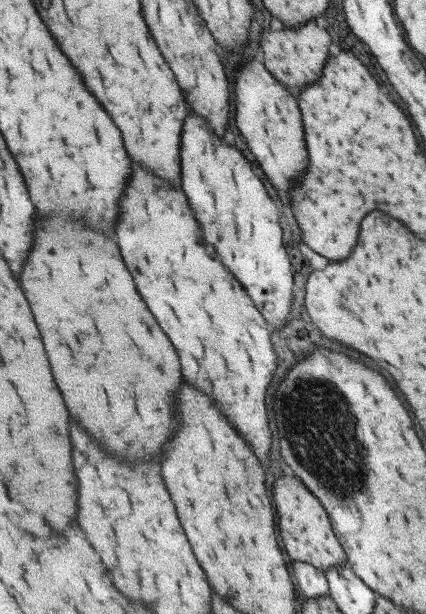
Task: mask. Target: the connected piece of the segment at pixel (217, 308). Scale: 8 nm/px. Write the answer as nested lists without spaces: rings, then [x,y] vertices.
[[[132,162],[131,166],[131,177],[129,188],[127,192],[123,194],[123,204],[121,204],[121,216],[119,216],[119,224],[115,224],[117,228],[117,244],[119,244],[119,250],[121,250],[121,256],[129,268],[129,272],[133,274],[133,280],[135,280],[135,286],[141,294],[141,298],[145,300],[147,308],[153,312],[153,316],[157,318],[159,326],[165,330],[165,334],[169,336],[169,340],[173,342],[177,354],[179,354],[179,360],[181,360],[181,368],[183,368],[183,378],[197,390],[205,392],[213,402],[219,404],[221,412],[227,416],[227,420],[235,426],[235,430],[251,444],[255,456],[259,458],[259,462],[263,464],[263,468],[269,466],[269,448],[271,448],[271,430],[269,430],[269,420],[267,420],[267,408],[265,408],[265,392],[267,392],[267,386],[275,374],[275,368],[277,368],[277,356],[273,352],[273,346],[271,346],[271,338],[269,338],[270,329],[267,330],[267,324],[263,320],[263,316],[257,312],[255,304],[249,300],[247,291],[243,290],[241,283],[237,280],[225,267],[222,262],[217,260],[215,252],[211,252],[211,244],[205,244],[203,246],[203,240],[199,238],[199,226],[197,226],[197,220],[193,216],[193,211],[189,210],[187,206],[188,200],[184,190],[181,186],[170,186],[166,180],[155,177],[153,174],[149,174],[140,162]]]

